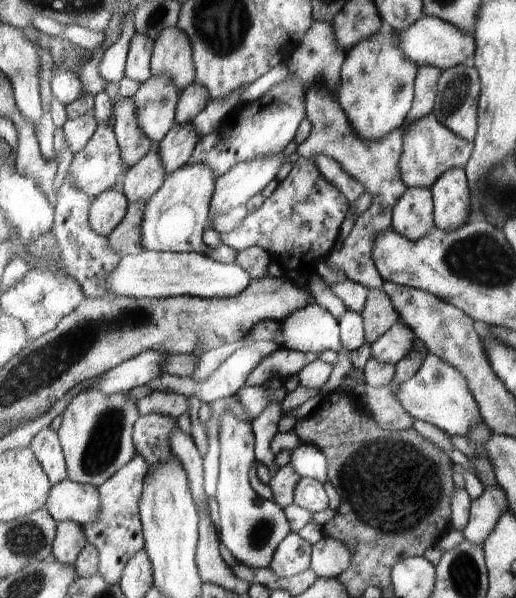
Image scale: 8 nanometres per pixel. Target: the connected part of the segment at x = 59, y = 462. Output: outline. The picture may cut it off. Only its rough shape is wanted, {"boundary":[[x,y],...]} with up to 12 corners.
{"boundary":[[41,430],[31,447],[53,485],[70,479],[61,436]]}

